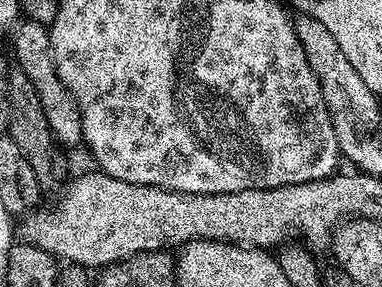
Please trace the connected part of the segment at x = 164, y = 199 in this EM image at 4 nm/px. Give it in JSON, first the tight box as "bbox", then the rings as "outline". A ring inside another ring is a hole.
{"bbox":[18,169,344,269],"outline":[[[99,169],[91,170],[78,176],[76,180],[73,178],[53,207],[45,206],[25,214],[22,219],[24,224],[21,227],[19,224],[18,227],[19,238],[23,242],[33,243],[38,249],[46,249],[46,253],[55,255],[57,260],[77,263],[89,269],[103,269],[143,251],[179,249],[195,239],[213,239],[223,243],[239,243],[242,247],[276,249],[285,241],[299,240],[296,238],[301,235],[305,239],[301,240],[313,252],[321,253],[320,251],[327,247],[329,250],[333,246],[334,228],[344,215],[340,209],[340,199],[332,195],[332,191],[336,191],[336,183],[324,183],[321,179],[317,183],[299,183],[261,191],[246,189],[229,195],[195,195],[150,185],[134,185],[130,181],[118,181]]]}

